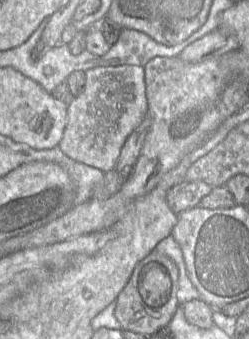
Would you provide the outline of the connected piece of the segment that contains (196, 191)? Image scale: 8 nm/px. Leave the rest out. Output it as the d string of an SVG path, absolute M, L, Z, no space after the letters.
M183 181L168 190L166 202L174 213L180 214L198 206L200 200L209 194L212 188L203 181Z

